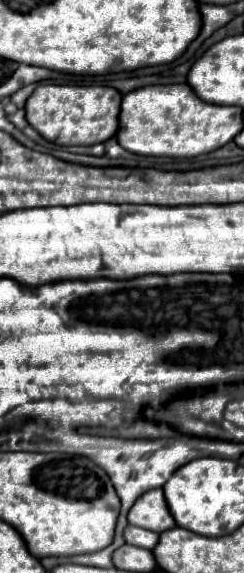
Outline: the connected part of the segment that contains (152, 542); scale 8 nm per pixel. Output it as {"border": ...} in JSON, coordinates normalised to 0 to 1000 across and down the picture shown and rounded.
{"border":[[[520,916],[504,937],[512,937],[512,948],[594,955],[594,958],[627,958],[652,944],[652,934],[635,927],[611,927],[586,920],[545,920],[545,916]]]}

